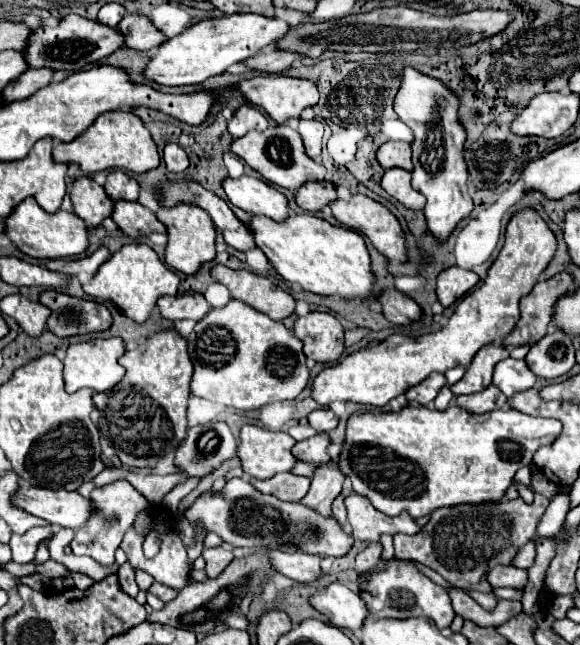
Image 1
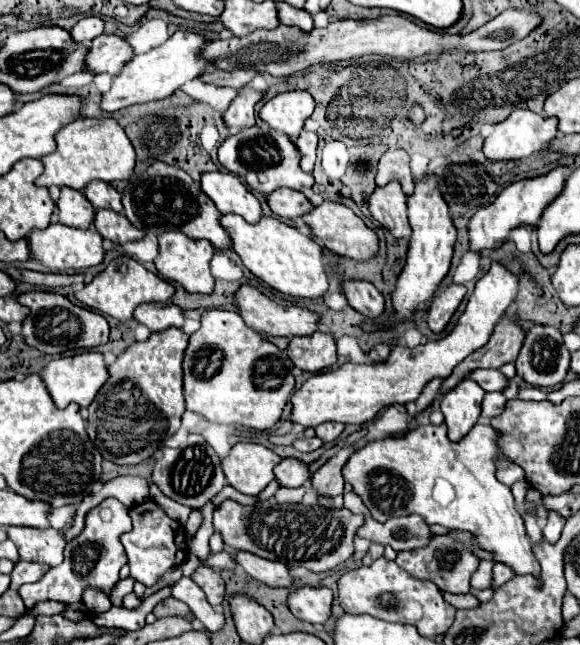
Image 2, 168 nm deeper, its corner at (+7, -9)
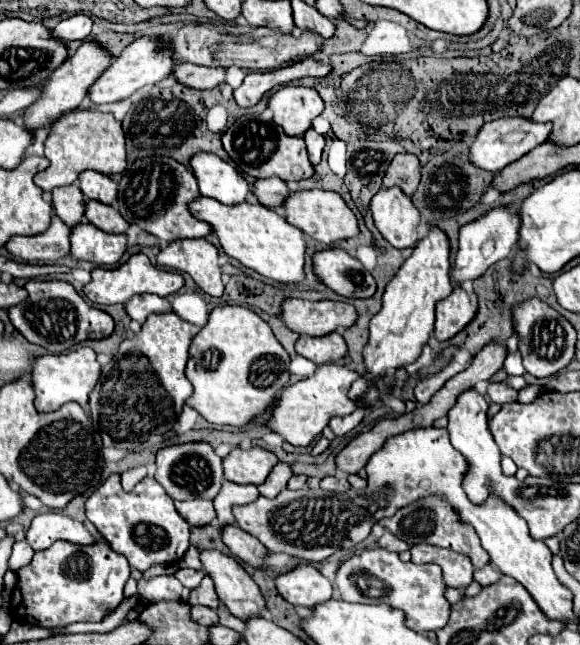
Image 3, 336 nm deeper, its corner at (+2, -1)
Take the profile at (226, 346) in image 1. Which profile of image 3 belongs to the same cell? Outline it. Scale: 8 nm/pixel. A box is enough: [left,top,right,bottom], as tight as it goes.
[186,306,290,426]

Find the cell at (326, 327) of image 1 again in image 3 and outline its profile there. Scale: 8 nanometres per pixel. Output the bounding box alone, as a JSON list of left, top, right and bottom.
[296,332,346,364]

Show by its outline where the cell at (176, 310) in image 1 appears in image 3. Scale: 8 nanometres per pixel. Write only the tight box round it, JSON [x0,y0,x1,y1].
[124,294,172,324]

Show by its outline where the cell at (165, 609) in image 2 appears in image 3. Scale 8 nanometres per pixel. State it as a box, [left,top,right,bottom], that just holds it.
[190,606,218,626]

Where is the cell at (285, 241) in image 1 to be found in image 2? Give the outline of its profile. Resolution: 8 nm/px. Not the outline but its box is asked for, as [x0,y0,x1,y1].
[219,214,329,298]

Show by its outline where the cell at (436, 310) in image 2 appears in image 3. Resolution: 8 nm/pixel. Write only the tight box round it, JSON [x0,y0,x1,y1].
[434,286,478,342]

